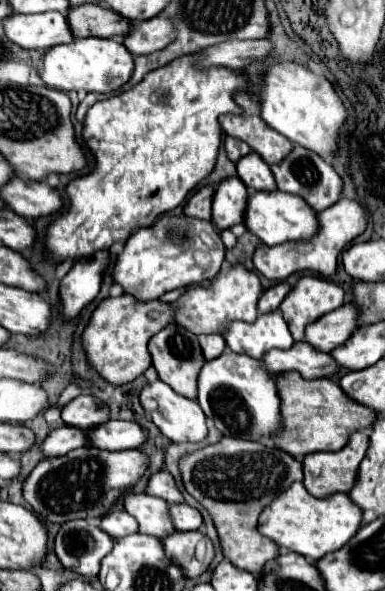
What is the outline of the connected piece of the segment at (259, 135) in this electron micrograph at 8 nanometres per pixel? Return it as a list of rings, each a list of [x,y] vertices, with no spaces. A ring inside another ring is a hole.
[[[236,94],[234,98],[236,104],[244,110],[244,114],[222,116],[222,130],[228,136],[244,140],[256,154],[262,156],[266,164],[272,166],[276,162],[282,162],[292,152],[294,144],[270,126],[264,126],[264,120],[260,118],[260,106],[256,106],[256,100],[252,100],[248,94]]]

